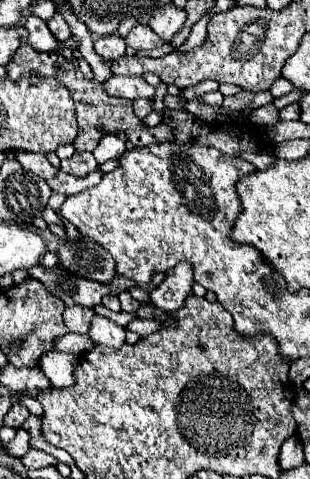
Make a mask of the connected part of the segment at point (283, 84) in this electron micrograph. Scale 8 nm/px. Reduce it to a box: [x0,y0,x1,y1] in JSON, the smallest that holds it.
[271,77,293,97]

